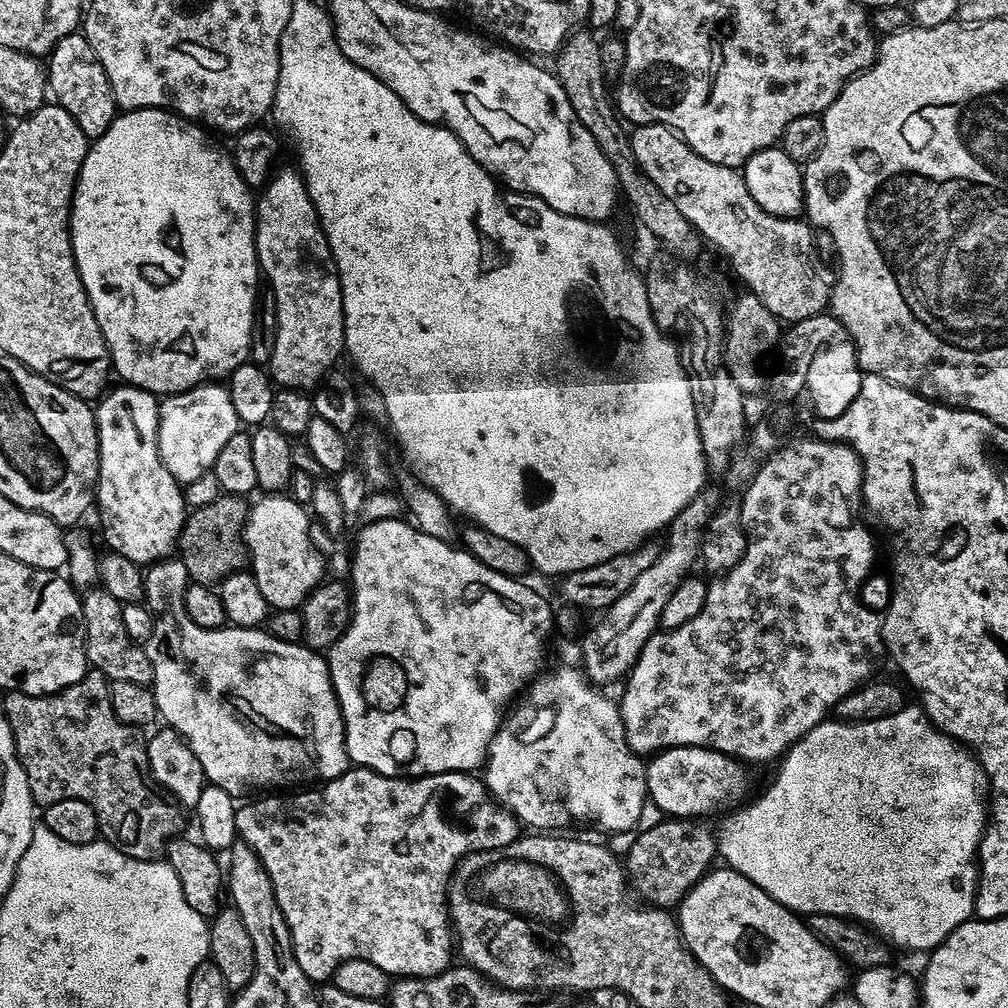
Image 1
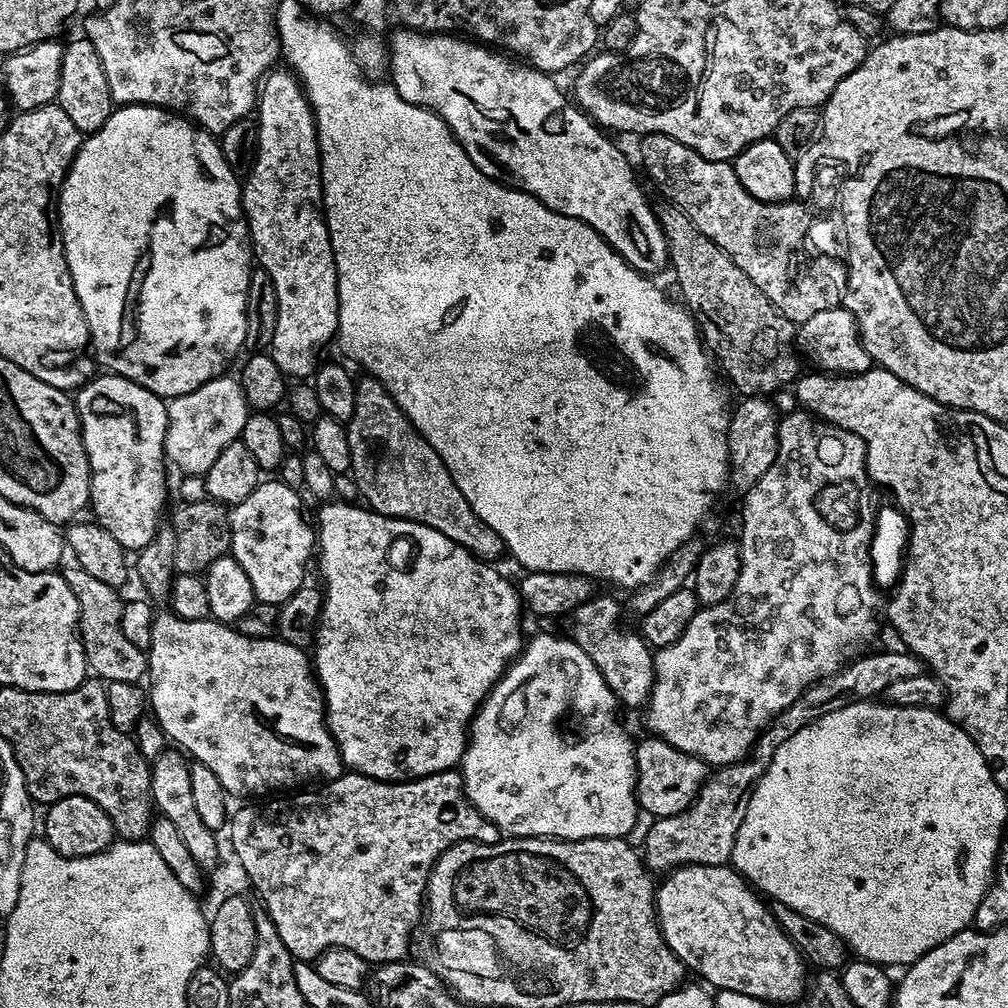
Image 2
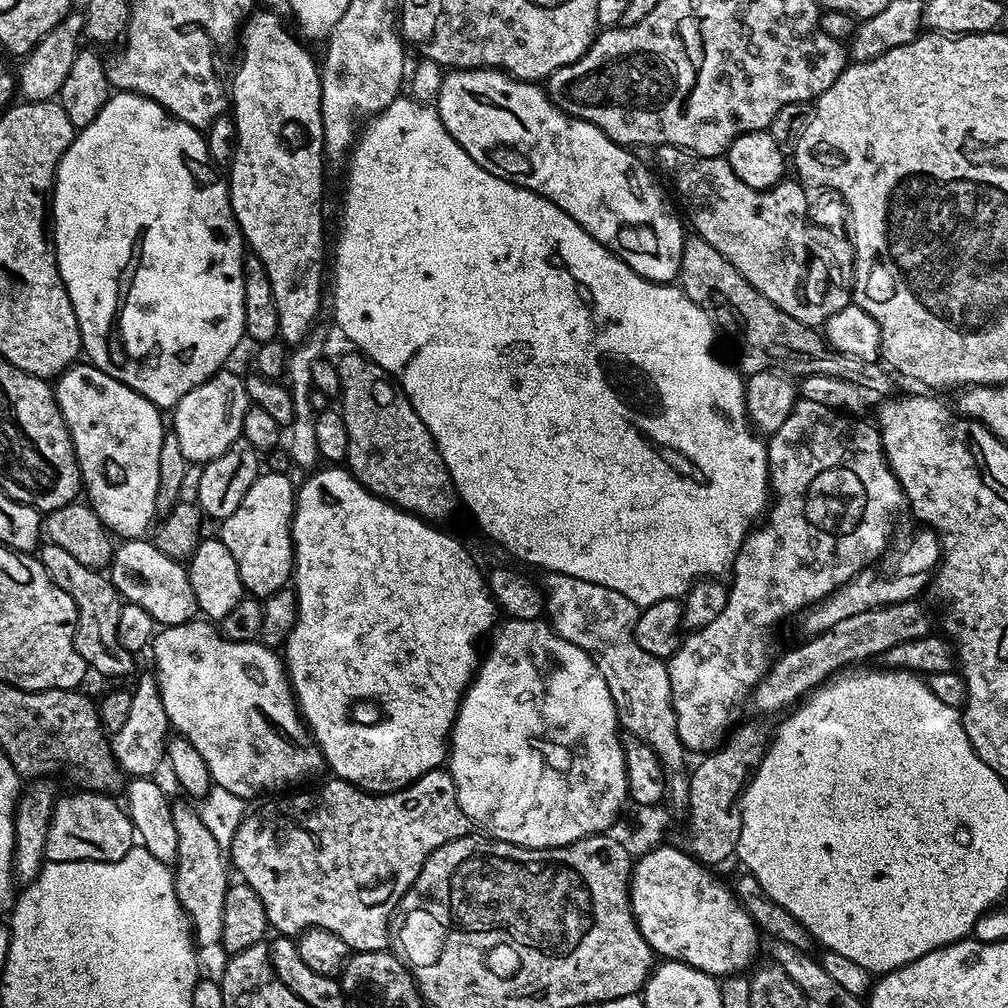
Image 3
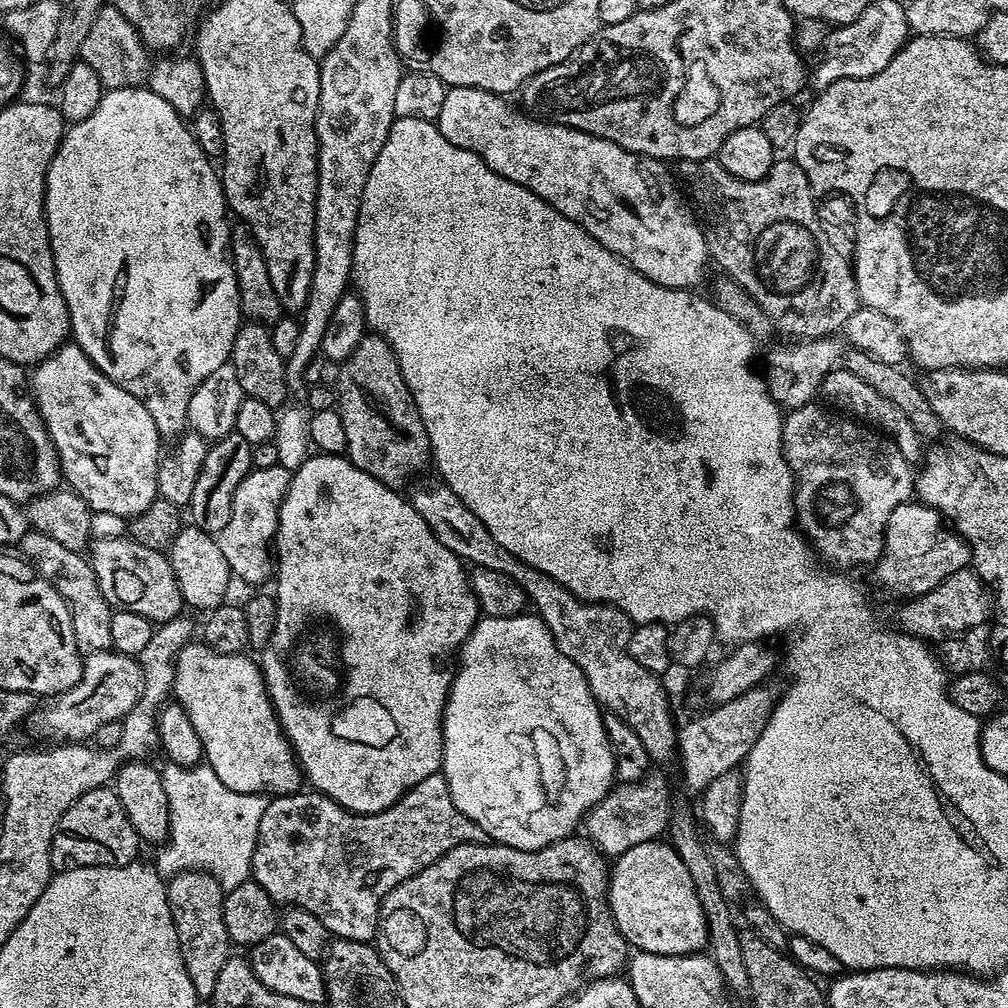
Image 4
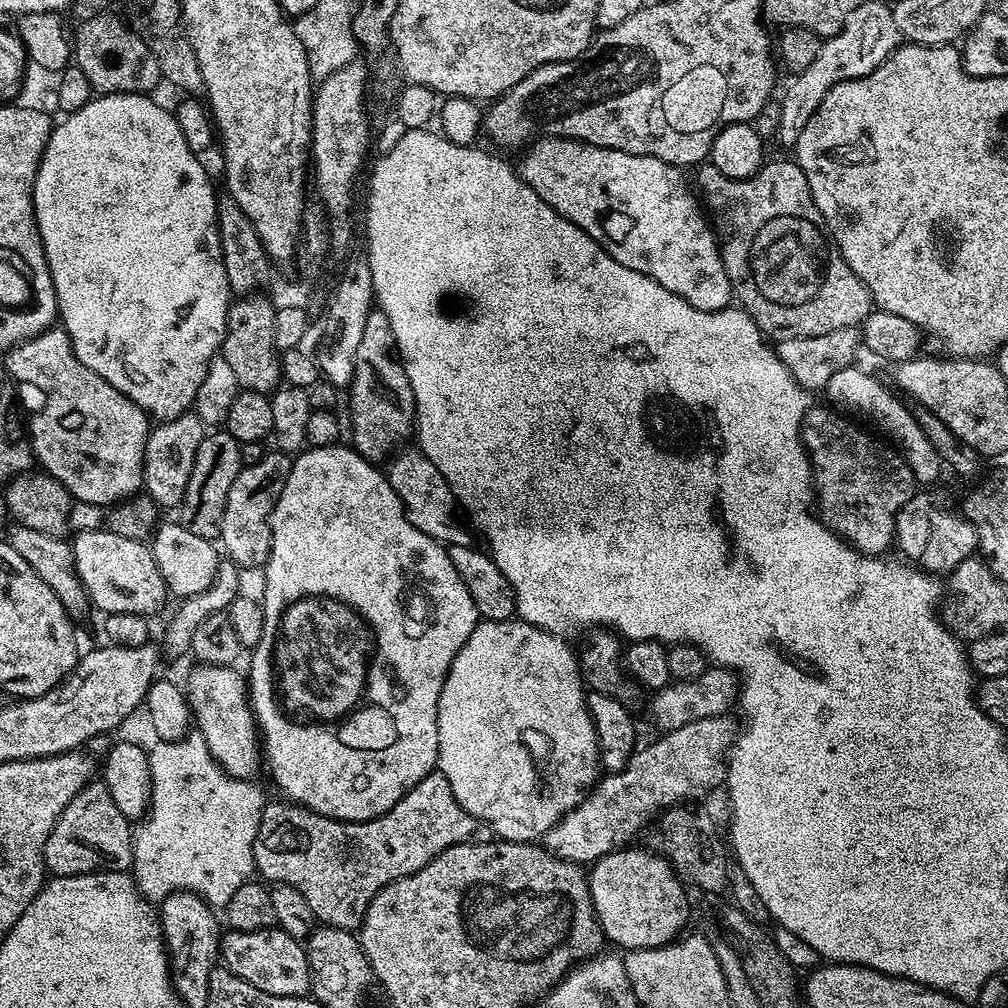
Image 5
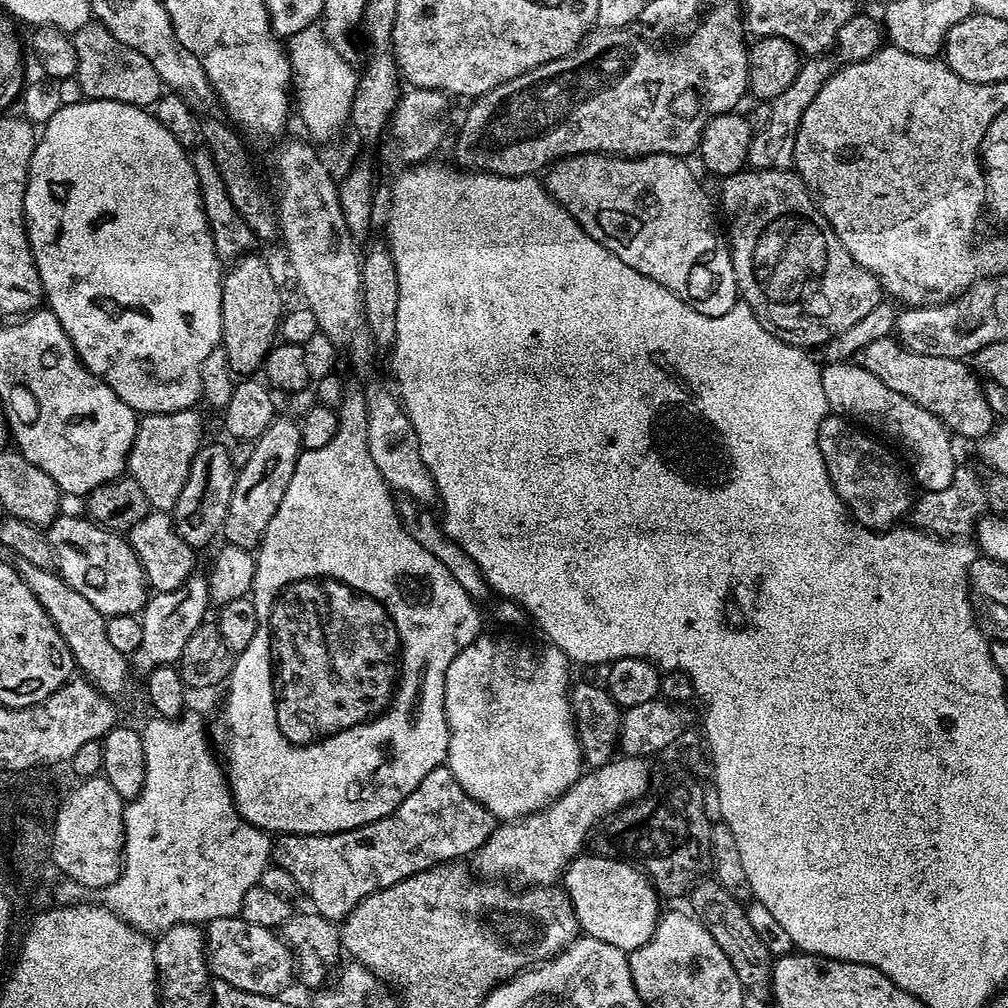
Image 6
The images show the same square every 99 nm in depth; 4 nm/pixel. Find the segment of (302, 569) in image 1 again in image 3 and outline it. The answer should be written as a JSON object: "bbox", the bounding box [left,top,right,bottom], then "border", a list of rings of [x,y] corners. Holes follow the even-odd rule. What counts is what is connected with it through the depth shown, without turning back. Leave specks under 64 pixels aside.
{"bbox":[218,472,296,598],"border":[[[267,472],[257,476],[254,486],[246,490],[246,498],[238,502],[238,510],[218,524],[218,538],[234,554],[245,593],[252,598],[274,594],[292,580],[292,514],[296,510],[296,488],[290,477]]]}

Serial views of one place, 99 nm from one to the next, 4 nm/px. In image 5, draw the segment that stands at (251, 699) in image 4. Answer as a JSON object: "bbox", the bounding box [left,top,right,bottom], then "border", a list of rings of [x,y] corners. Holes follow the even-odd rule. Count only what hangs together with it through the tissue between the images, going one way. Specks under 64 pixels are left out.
{"bbox":[186,664,262,780],"border":[[[200,664],[189,674],[186,691],[188,703],[192,705],[195,727],[204,736],[210,754],[235,780],[252,780],[255,772],[262,768],[262,737],[258,731],[256,716],[252,712],[252,701],[245,677],[241,673],[239,676],[236,670],[232,666],[213,668],[210,664]]]}

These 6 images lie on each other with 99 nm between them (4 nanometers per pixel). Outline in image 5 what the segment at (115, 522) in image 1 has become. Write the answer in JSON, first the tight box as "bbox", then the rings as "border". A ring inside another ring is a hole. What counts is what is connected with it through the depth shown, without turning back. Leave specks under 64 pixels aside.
{"bbox":[6,326,150,506],"border":[[[53,326],[47,332],[43,332],[41,336],[36,336],[33,340],[28,340],[25,344],[18,344],[15,348],[7,353],[6,367],[8,375],[18,385],[18,400],[22,405],[23,411],[26,413],[26,431],[32,442],[32,450],[35,459],[38,461],[45,473],[54,477],[55,480],[65,488],[73,501],[84,504],[104,504],[103,506],[111,506],[119,504],[122,500],[127,500],[141,491],[144,482],[144,447],[148,441],[148,433],[150,431],[150,420],[144,411],[133,402],[130,398],[126,398],[117,388],[110,386],[110,382],[106,382],[98,374],[94,374],[94,370],[90,370],[87,366],[77,358],[72,343],[68,337],[68,333],[63,327]]]}

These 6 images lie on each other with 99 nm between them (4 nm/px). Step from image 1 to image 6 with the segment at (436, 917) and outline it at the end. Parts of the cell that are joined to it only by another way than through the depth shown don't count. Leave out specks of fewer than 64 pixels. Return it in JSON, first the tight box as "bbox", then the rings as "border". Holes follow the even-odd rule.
{"bbox":[274,766,498,922],"border":[[[447,766],[430,770],[420,785],[402,801],[386,818],[378,822],[370,822],[361,828],[345,832],[331,832],[321,836],[289,836],[281,835],[274,844],[274,864],[277,868],[285,868],[292,875],[297,889],[301,893],[308,892],[312,899],[311,907],[333,922],[342,922],[370,894],[381,892],[384,888],[394,886],[414,874],[434,868],[437,864],[446,864],[468,858],[475,854],[494,834],[498,821],[486,806],[472,800],[458,786],[458,778],[454,778]]]}

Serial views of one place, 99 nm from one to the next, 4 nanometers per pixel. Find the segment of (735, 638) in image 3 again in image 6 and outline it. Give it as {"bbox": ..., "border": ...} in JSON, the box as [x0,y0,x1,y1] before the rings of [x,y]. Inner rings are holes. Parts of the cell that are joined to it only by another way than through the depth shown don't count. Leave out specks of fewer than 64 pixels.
{"bbox":[818,414,914,530],"border":[[[829,414],[824,417],[822,426],[818,430],[818,446],[822,450],[822,458],[826,462],[830,482],[840,501],[847,506],[852,519],[857,520],[858,523],[867,528],[887,530],[899,525],[903,521],[900,519],[903,516],[905,519],[909,515],[914,503],[914,491],[912,492],[914,484],[905,465],[903,463],[900,465],[896,461],[897,453],[887,443],[881,442],[875,435],[853,426],[843,415]]]}

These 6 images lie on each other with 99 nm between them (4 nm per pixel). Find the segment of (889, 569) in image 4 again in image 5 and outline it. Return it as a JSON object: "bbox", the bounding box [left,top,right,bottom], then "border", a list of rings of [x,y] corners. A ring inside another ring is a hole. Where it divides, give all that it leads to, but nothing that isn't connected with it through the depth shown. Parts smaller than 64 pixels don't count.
{"bbox":[894,491,978,574],"border":[[[917,491],[911,498],[904,503],[904,509],[896,516],[896,535],[894,537],[895,547],[900,547],[899,555],[915,562],[925,572],[933,574],[950,574],[962,562],[966,562],[970,557],[977,555],[978,552],[978,534],[973,524],[968,521],[967,516],[959,511],[947,512],[944,504],[936,496],[931,496],[931,491]]]}

